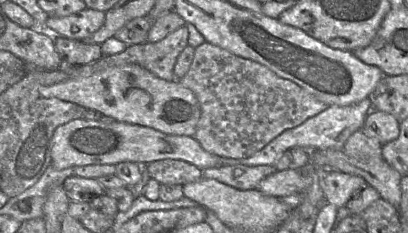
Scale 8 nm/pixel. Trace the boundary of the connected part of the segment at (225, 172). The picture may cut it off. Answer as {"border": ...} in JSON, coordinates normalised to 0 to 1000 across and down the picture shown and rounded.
{"border":[[[551,708],[495,730],[495,764],[525,768],[583,815],[627,811],[635,781],[676,734],[674,712]]]}

